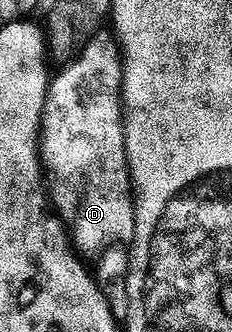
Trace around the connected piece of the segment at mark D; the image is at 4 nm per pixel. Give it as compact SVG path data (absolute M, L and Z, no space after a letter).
M101 31L95 33L86 43L84 50L72 61L63 66L60 74L53 76L48 82L48 94L42 107L40 116L40 132L38 134L38 156L46 174L46 192L50 198L51 208L57 217L64 222L77 254L85 258L99 258L112 246L123 246L131 242L134 235L134 206L132 205L132 180L128 174L128 160L126 159L126 147L124 146L124 115L120 108L120 48L116 44L116 38L111 32Z

